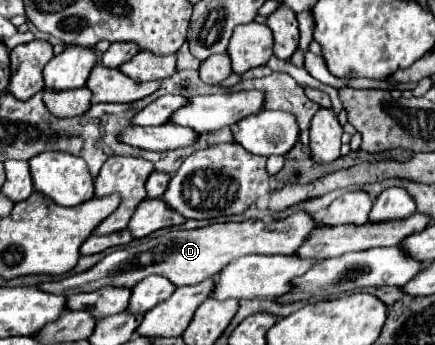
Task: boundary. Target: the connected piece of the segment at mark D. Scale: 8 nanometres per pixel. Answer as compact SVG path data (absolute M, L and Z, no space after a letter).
M296 212L286 220L276 220L266 226L262 220L244 220L244 222L216 222L196 230L170 230L158 238L152 238L142 244L130 244L106 254L98 264L90 270L62 278L52 282L38 284L44 292L54 292L62 296L94 292L104 286L116 288L132 288L140 280L150 274L158 274L168 278L174 286L198 284L214 274L218 274L232 258L240 258L246 254L294 254L300 244L314 230L314 220L306 212Z

